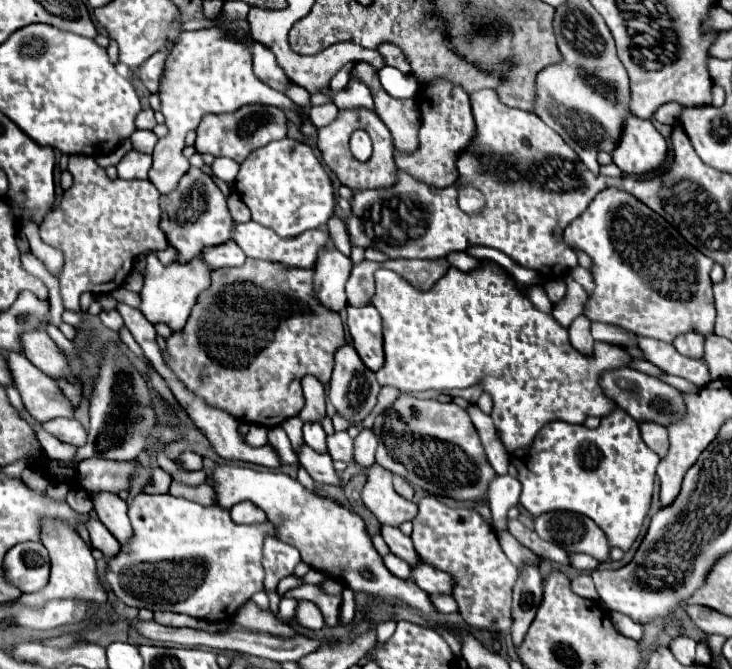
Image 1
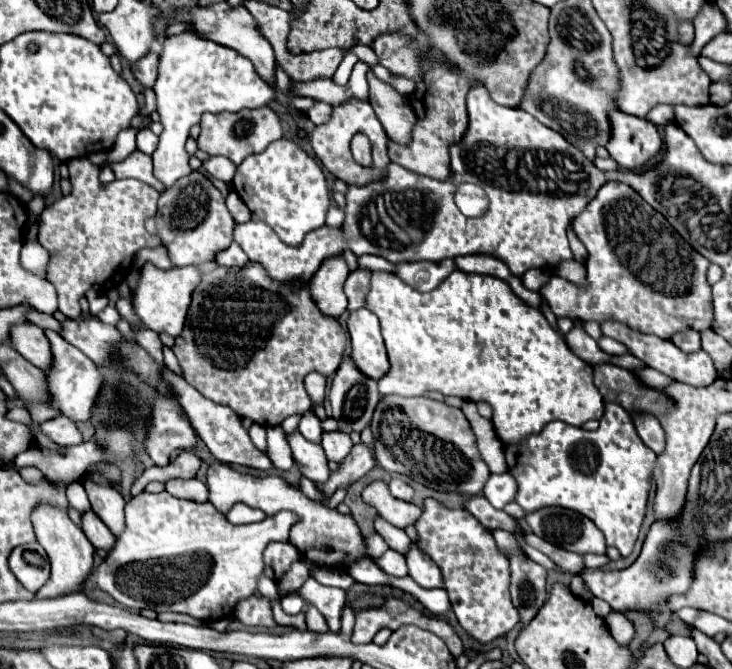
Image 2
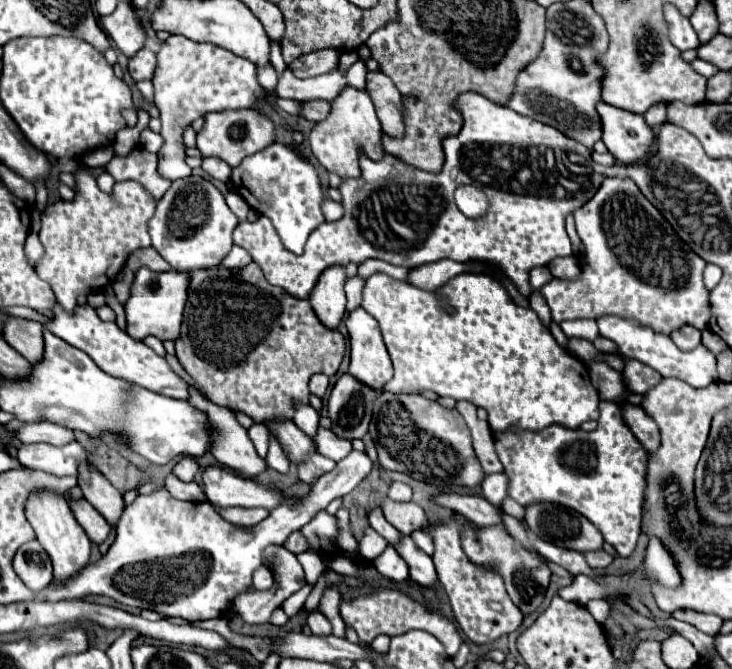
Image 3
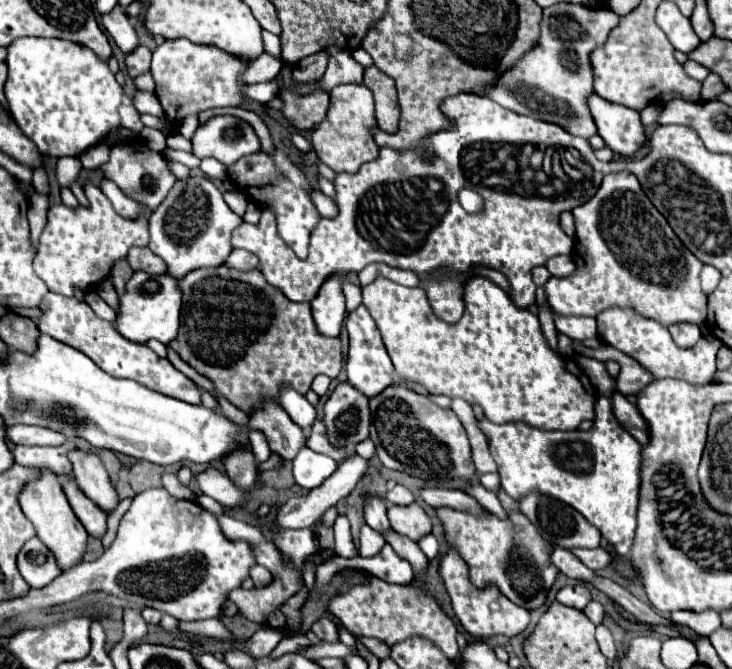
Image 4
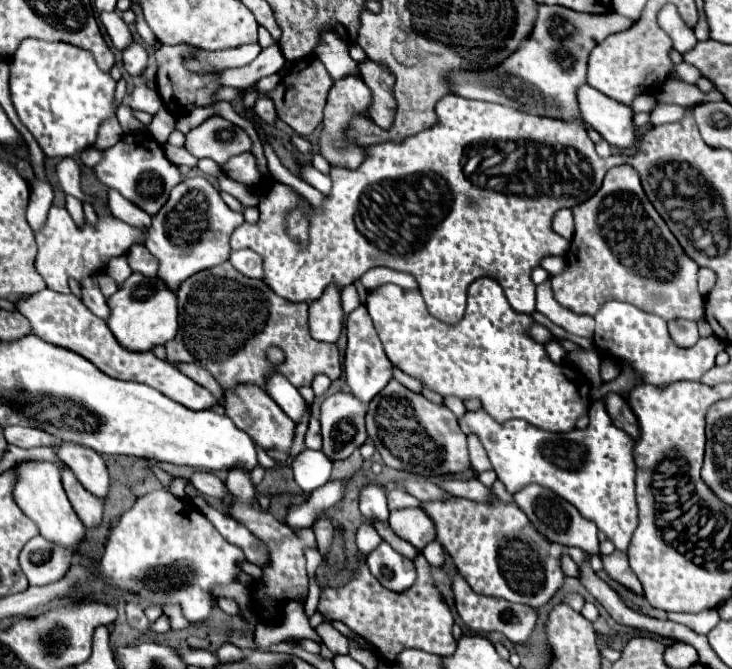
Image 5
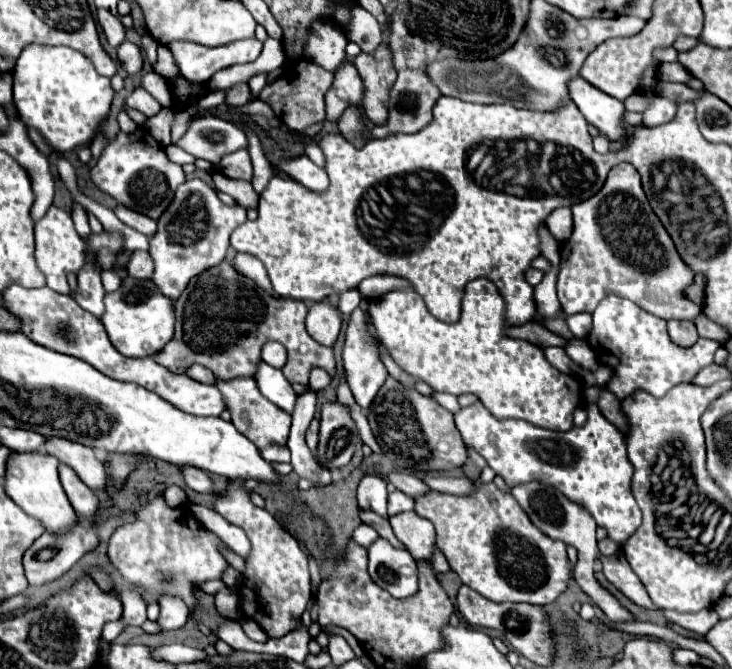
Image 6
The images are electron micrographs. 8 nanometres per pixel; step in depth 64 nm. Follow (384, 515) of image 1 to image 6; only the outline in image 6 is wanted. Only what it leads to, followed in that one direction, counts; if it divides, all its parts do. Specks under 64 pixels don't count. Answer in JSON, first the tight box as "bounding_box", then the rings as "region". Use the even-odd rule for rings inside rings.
{"bounding_box":[390,510,436,560],"region":[[[412,510],[412,512],[390,516],[390,524],[396,538],[408,548],[414,560],[430,560],[432,546],[436,540],[436,532],[430,520],[418,516]]]}

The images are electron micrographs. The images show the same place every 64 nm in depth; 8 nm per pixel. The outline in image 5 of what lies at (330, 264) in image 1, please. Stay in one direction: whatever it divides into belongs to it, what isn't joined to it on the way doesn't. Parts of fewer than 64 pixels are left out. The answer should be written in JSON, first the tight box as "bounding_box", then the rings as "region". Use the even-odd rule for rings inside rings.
{"bounding_box":[310,286,344,342],"region":[[[330,286],[318,302],[310,304],[310,334],[322,342],[336,342],[344,324],[344,310],[338,286]]]}

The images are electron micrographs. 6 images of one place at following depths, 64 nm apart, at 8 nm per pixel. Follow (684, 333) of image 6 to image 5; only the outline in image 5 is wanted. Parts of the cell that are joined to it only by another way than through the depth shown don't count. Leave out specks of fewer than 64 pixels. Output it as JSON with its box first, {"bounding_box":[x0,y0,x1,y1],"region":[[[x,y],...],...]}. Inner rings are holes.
{"bounding_box":[668,320,700,348],"region":[[[672,320],[672,322],[668,322],[668,332],[670,332],[672,340],[682,348],[694,346],[700,338],[696,322],[690,322],[690,320]]]}

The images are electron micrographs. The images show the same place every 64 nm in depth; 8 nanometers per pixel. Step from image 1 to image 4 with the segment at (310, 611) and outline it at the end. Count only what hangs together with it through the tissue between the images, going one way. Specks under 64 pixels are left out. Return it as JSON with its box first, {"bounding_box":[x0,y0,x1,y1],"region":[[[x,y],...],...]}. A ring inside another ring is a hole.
{"bounding_box":[312,618,338,642],"region":[[[318,618],[314,624],[312,624],[312,632],[320,638],[320,640],[326,640],[326,642],[336,642],[338,640],[338,630],[336,630],[336,624],[328,618]]]}

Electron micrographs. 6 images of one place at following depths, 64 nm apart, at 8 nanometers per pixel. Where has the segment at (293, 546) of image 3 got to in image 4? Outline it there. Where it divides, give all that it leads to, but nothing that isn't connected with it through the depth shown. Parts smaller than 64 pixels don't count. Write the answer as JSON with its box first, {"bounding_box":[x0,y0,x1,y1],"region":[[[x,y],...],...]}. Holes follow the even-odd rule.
{"bounding_box":[274,528,318,568],"region":[[[310,528],[304,530],[284,530],[280,534],[276,534],[274,544],[280,548],[280,552],[284,556],[288,556],[298,568],[302,566],[304,558],[308,554],[318,552],[318,540],[314,538]]]}

